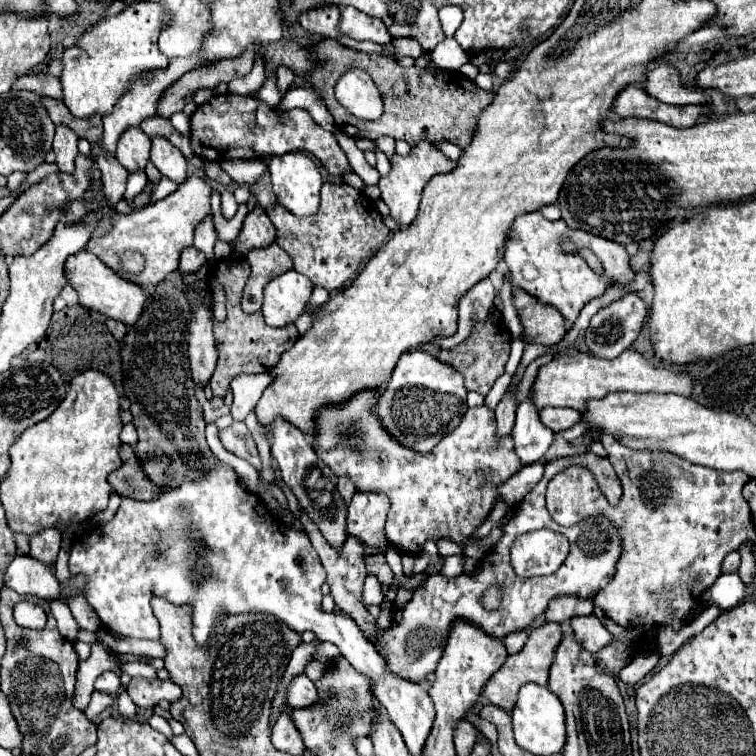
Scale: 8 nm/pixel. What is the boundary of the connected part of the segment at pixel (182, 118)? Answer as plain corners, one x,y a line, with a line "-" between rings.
180,111
180,113
174,113
172,117
170,117
170,121
172,121
172,125
184,135
184,137
188,137
190,135
190,119

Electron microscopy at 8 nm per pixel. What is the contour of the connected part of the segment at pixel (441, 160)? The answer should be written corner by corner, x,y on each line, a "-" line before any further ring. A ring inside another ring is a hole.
420,141
412,147
410,155
400,157
400,155
392,155
392,169
386,177
380,177
378,187
380,187
380,199
390,207
390,215
392,219
400,225
406,227
414,221
416,211
418,211
418,203
420,203
420,195
424,185
438,173
448,173
454,169
454,161
450,161
448,157
444,157
430,141

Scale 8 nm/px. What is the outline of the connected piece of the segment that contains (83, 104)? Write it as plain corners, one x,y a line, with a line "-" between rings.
154,1
128,5
118,15
100,19
96,25
86,29
72,47
62,51
62,101
74,117
90,117
94,113
108,115
118,97
126,91
132,75
168,67
168,57
158,49
162,21
166,21
166,15

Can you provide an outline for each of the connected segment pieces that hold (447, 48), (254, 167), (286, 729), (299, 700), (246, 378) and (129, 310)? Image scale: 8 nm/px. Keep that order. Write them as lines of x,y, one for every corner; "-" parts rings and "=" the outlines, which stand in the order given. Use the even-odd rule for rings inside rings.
452,37
444,39
430,55
432,55
432,61
446,71
458,71
464,63
470,61
470,53
462,49
=
236,159
236,161
226,161
220,163
220,167
236,181
236,183
246,183
252,185
266,169
266,163
262,159
=
288,707
288,711
282,711
278,721
274,723
274,727
272,727
272,743
274,743
274,747
278,751
286,751
286,753
292,753
292,755
300,755
304,751
302,735
294,727
290,707
=
298,675
288,687
286,703
290,703
290,707
294,707
294,709
304,709
304,707
316,705
318,699
320,699
318,689
306,675
=
258,373
258,375
238,375
234,383
230,383
234,401
230,405
232,419
244,421
244,417
256,407
264,387
274,379
272,373
=
80,251
76,255
70,255
66,261
66,277
70,285
78,291
80,303
88,309
100,311
110,319
122,321
126,325
134,325
136,319
140,319
142,311
146,311
146,303
150,301
150,293
144,291
140,285
130,283
122,279
118,273
114,273
110,267
106,267
94,253

